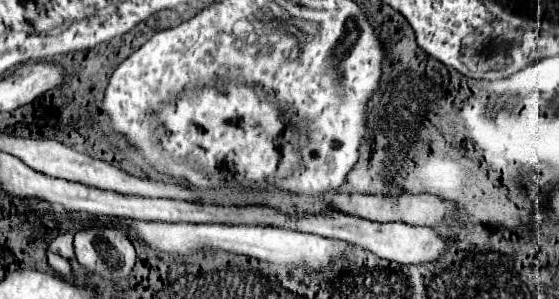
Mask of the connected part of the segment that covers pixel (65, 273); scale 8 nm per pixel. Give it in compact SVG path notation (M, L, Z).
M47 252L47 258L49 258L49 266L63 278L71 278L71 266L69 266L69 260L67 258L61 258L59 254L53 254L53 252Z

